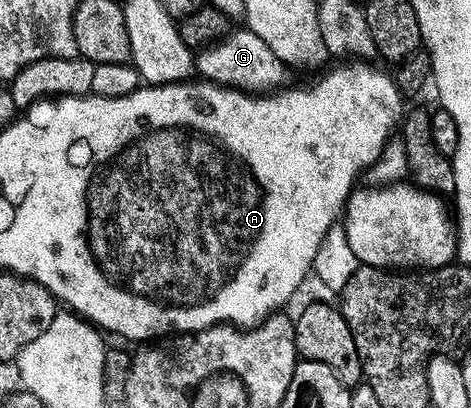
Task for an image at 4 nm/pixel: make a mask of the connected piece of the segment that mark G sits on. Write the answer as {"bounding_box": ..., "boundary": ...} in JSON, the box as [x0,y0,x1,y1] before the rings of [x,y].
{"bounding_box":[197,27,288,94],"boundary":[[[238,27],[227,32],[225,36],[207,43],[203,47],[206,49],[202,53],[200,51],[197,53],[197,71],[212,82],[245,90],[251,94],[281,89],[287,83],[288,65],[280,58],[276,58],[272,50],[268,50],[268,42],[264,42],[264,38],[252,34],[252,30],[248,27]]]}

